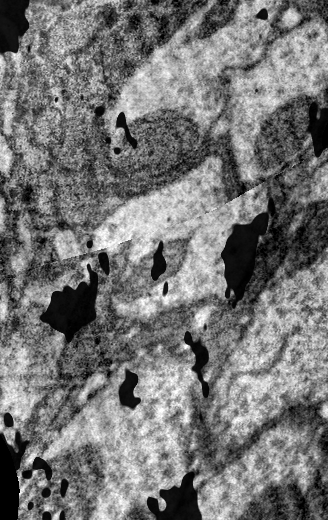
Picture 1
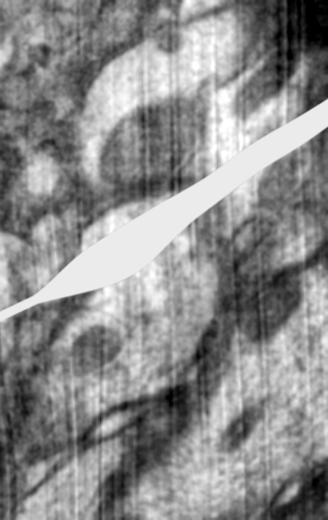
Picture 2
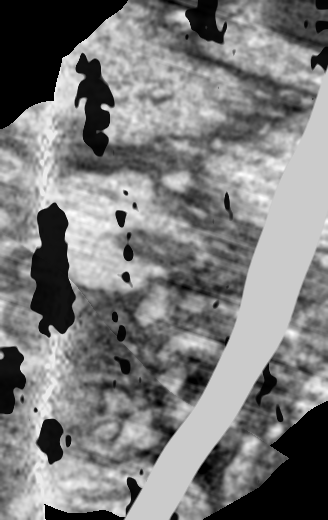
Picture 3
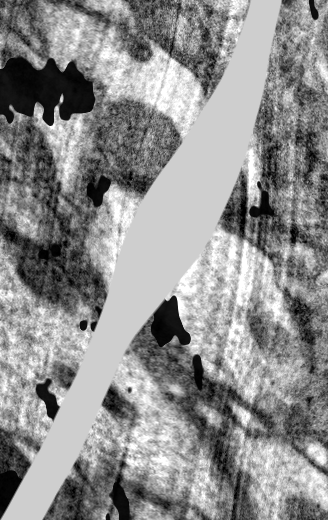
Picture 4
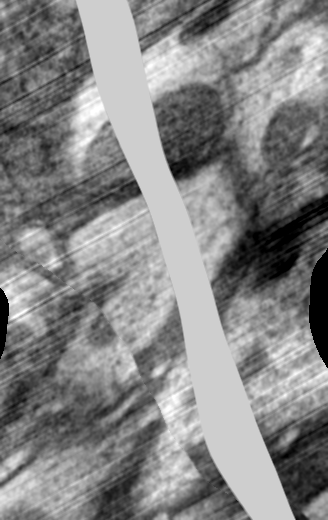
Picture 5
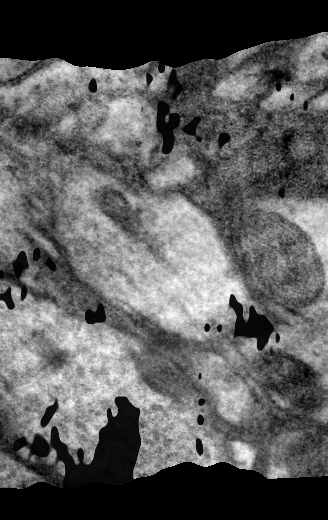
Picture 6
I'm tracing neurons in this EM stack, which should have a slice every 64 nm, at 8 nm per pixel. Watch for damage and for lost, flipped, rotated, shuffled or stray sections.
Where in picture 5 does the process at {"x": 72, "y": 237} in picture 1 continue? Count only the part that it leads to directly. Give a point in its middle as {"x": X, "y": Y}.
{"x": 37, "y": 246}

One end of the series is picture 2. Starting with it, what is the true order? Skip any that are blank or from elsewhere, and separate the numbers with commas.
2, 4, 5, 6, 1, 3

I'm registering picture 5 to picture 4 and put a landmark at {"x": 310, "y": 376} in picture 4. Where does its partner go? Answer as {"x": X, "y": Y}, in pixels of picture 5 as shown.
{"x": 44, "y": 380}

